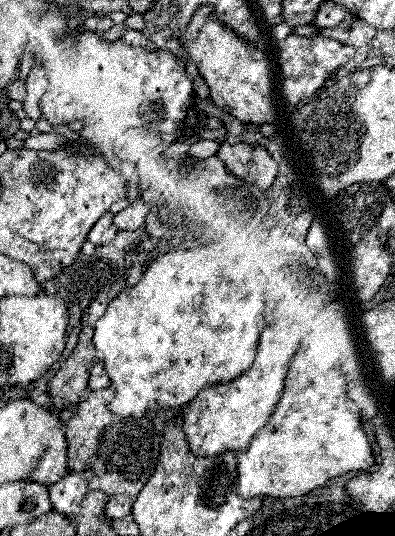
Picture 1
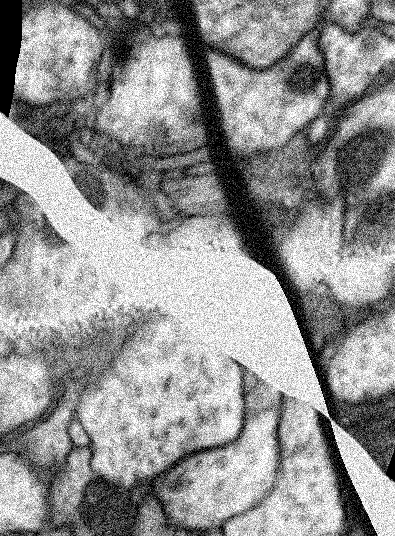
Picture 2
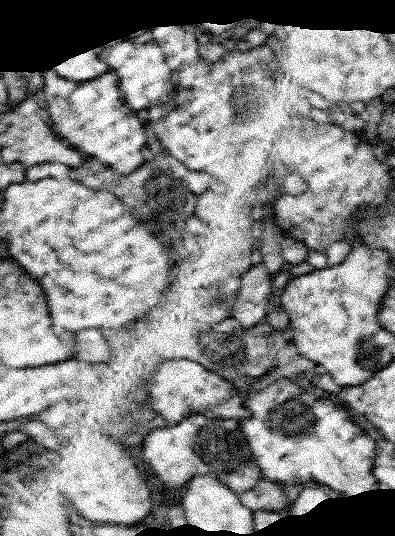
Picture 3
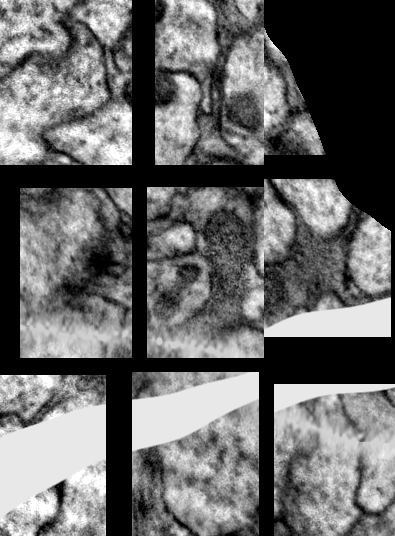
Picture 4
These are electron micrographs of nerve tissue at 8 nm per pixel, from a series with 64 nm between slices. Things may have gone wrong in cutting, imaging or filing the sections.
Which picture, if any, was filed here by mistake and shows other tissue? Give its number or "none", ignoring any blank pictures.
none

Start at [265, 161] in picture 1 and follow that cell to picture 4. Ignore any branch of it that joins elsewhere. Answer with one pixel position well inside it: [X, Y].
[179, 239]

